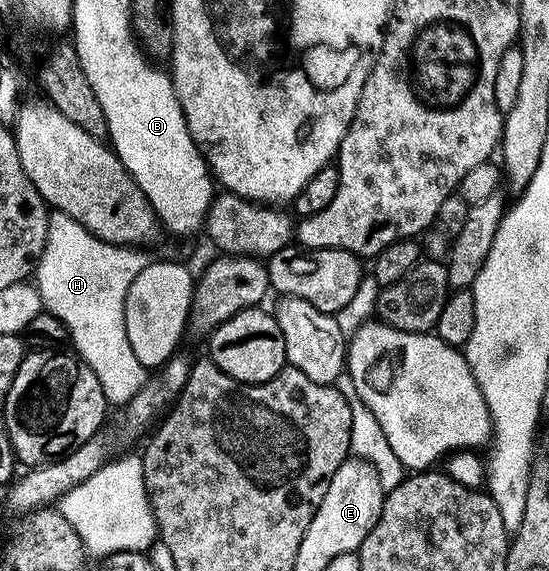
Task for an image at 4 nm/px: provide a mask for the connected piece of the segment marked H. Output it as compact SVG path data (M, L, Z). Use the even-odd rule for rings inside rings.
M53 213L48 219L48 235L46 248L42 252L40 262L36 266L34 285L40 291L40 300L47 313L58 316L68 329L70 346L73 351L98 376L98 384L102 384L102 392L106 396L109 407L123 408L128 401L149 381L149 371L140 363L138 356L130 349L130 340L126 340L126 292L130 292L130 284L134 284L134 276L142 272L150 261L143 249L131 246L116 246L112 242L103 242L92 234L78 220L69 218L67 214Z

